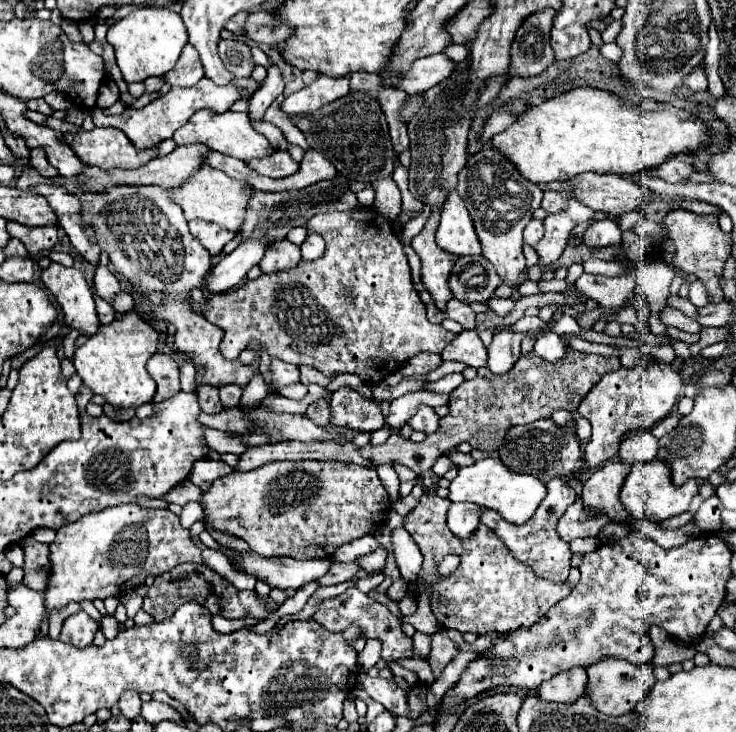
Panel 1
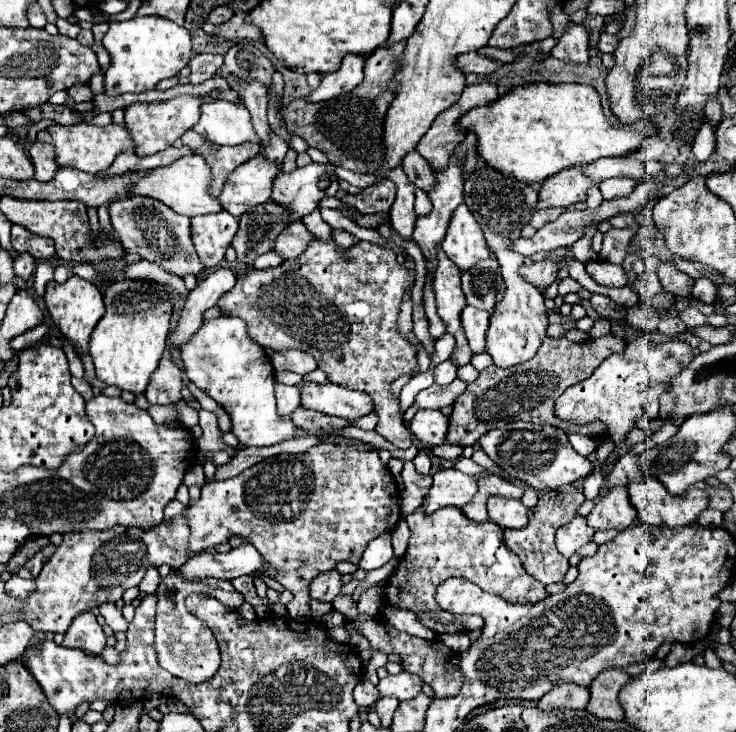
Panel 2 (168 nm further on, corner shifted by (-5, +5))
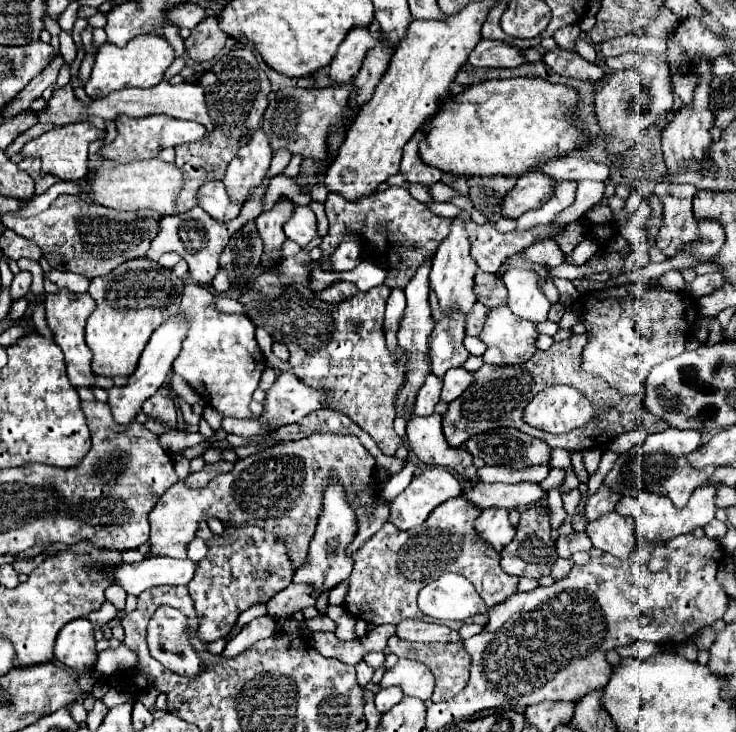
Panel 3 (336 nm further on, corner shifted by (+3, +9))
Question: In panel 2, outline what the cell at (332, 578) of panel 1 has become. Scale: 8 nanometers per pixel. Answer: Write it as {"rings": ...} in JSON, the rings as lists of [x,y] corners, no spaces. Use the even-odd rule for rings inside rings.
{"rings":[[[330,570],[328,574],[320,574],[310,584],[310,598],[318,602],[332,602],[340,594],[340,572]]]}

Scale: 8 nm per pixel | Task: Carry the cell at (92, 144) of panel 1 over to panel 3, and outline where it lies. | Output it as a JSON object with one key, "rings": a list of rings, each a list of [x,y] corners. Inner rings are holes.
{"rings":[[[74,122],[62,128],[54,128],[44,132],[42,136],[24,144],[24,156],[40,156],[42,158],[42,174],[54,174],[62,180],[82,180],[88,174],[88,146],[96,140],[102,140],[106,130],[94,128],[90,122]]]}

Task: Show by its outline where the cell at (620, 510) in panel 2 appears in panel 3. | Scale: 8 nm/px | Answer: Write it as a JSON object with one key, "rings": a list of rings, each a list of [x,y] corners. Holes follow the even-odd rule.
{"rings":[[[608,512],[602,518],[588,522],[586,534],[596,548],[618,558],[628,558],[636,546],[632,518],[624,518],[618,512]]]}

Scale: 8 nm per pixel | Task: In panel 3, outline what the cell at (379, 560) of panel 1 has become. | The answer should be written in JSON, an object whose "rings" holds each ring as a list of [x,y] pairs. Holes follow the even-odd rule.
{"rings":[[[348,580],[340,582],[338,586],[334,586],[334,588],[330,590],[330,598],[328,598],[328,602],[330,602],[330,604],[342,604],[346,592],[348,592]]]}

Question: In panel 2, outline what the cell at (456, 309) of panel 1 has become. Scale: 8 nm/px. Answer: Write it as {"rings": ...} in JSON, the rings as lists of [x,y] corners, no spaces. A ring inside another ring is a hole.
{"rings":[[[466,306],[462,312],[462,326],[466,332],[466,338],[470,342],[470,348],[474,354],[484,352],[484,334],[488,330],[490,314],[484,310],[476,310],[472,306]]]}

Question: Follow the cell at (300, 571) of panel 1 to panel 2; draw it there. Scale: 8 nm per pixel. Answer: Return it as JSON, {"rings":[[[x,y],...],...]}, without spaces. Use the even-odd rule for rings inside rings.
{"rings":[[[248,542],[226,552],[226,554],[210,554],[202,552],[182,564],[176,572],[186,582],[218,578],[218,580],[234,580],[244,574],[258,574],[262,570],[262,558],[256,548]]]}

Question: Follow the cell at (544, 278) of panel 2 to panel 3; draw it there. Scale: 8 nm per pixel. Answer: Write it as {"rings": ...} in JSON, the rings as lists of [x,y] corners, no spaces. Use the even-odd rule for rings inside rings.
{"rings":[[[510,268],[502,282],[508,288],[508,306],[516,316],[532,322],[548,320],[550,302],[542,294],[542,278],[536,270]]]}

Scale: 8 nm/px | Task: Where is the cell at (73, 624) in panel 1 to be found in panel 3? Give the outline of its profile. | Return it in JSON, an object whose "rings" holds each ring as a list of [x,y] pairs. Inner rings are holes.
{"rings":[[[76,618],[68,622],[56,638],[54,656],[68,668],[92,670],[98,656],[94,624],[88,618]]]}

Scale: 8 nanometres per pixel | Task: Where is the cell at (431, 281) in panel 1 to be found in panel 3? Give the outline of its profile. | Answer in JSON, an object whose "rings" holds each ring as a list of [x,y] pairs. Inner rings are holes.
{"rings":[[[430,294],[430,308],[434,318],[434,330],[430,334],[430,360],[432,360],[432,372],[444,378],[446,370],[454,366],[462,366],[470,354],[466,354],[466,348],[462,344],[464,340],[464,316],[456,314],[444,314],[438,306],[436,294]]]}

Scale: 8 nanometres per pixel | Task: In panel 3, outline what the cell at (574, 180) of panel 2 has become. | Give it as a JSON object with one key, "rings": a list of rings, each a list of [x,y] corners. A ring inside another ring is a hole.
{"rings":[[[528,172],[518,178],[516,186],[506,194],[502,202],[502,214],[508,218],[518,218],[528,210],[534,210],[552,198],[556,180],[548,178],[544,172]]]}

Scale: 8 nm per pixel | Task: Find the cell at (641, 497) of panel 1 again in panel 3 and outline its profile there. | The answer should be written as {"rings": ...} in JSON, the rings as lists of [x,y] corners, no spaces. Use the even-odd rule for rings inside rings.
{"rings":[[[698,486],[692,492],[692,498],[688,500],[688,506],[684,506],[684,510],[676,510],[676,506],[672,506],[670,498],[664,498],[658,494],[648,494],[648,492],[638,492],[636,496],[624,496],[616,504],[616,512],[624,514],[624,516],[632,516],[634,524],[636,524],[636,532],[656,544],[664,544],[674,536],[694,532],[698,526],[704,528],[714,518],[716,510],[718,508],[716,508],[716,488],[714,486]]]}

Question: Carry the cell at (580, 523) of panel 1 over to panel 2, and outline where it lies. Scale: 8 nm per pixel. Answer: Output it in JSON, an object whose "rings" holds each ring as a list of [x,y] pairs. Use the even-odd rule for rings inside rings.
{"rings":[[[576,516],[568,526],[562,526],[562,528],[556,532],[558,552],[560,552],[564,558],[570,558],[580,546],[592,542],[594,532],[596,532],[596,530],[592,530],[592,528],[586,524],[586,518]]]}

